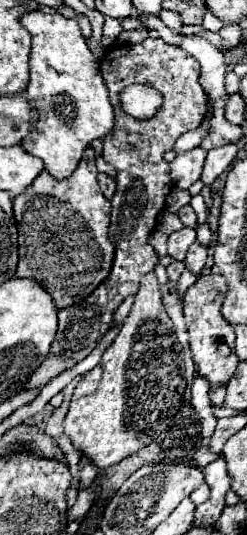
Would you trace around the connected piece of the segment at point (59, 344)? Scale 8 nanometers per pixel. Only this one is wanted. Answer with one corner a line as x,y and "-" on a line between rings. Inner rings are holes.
147,39
139,45
115,45
111,47
103,61
101,61
101,73
103,73
103,79
105,79
105,85
109,89
109,101
111,105
115,107
115,131
113,135
105,137
103,139
103,157
107,163
111,163
117,171
119,171
119,177
117,177
117,193
115,197
111,199
111,227
109,227
109,237
111,241
115,243
117,251
115,251
115,261
113,261
113,269
109,273
109,277
87,297
83,299
81,303
73,305
73,307
67,307
67,309
61,309
59,311
59,329
57,329
57,335
55,335
55,341
51,343
51,349
49,349
49,355
47,359
37,367
37,371
29,377
27,381
27,387
25,389
43,389
53,377
61,375
63,371
75,367
81,359
85,359
95,347
97,343
101,341
101,337
109,331
111,327
111,321
113,321
113,315
117,311
117,307
123,303
125,297
133,295
139,291
139,281
143,275
151,273
155,269
155,265
159,263
159,255
155,253
155,249
149,245
149,235
155,231
157,227
157,217
163,213
165,209
165,199
169,197
169,193
173,191
173,181
169,177
169,163
163,159
163,153
167,149
173,147
173,143
177,141
177,137
181,137
183,133
199,127
203,123
203,117
209,109
209,97
207,93
203,91
203,87
199,85
199,61
195,57
191,57
187,51
175,47
175,45
169,45
165,43
163,39
-
131,83
143,83
143,85
151,85
155,87
157,91
163,93
163,99
165,99
165,105
163,109
157,113
157,117
149,119
149,121
137,121
133,117
129,117
121,105
119,105
119,93
123,87
131,85

